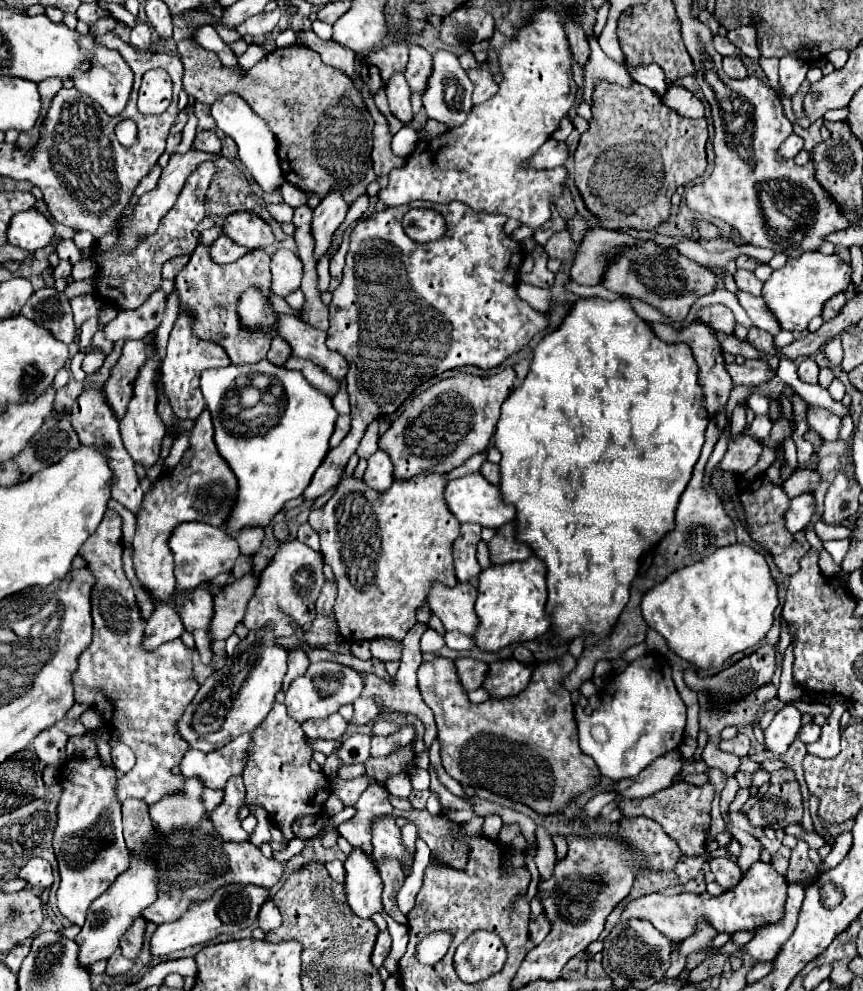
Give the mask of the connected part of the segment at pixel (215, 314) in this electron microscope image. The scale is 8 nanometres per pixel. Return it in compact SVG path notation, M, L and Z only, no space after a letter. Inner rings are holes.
M199 244L195 248L195 252L191 254L187 266L175 278L175 290L179 292L179 298L181 298L181 310L187 310L197 318L195 330L193 330L195 336L221 344L233 364L259 362L269 352L271 336L261 334L261 332L243 330L239 324L239 316L235 312L239 296L249 286L259 286L267 296L271 296L271 292L269 292L269 286L271 286L269 262L271 262L271 256L265 250L251 250L241 260L231 262L227 266L215 264L209 256L209 246Z

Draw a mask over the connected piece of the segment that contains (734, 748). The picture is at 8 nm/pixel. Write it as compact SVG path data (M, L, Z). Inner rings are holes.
M737 734L733 740L721 740L719 748L721 748L723 752L731 752L731 754L743 758L743 756L747 756L747 752L749 752L749 738L747 738L745 734Z

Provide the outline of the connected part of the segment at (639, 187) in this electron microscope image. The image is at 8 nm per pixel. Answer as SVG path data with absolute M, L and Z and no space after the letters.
M601 82L595 86L591 100L591 120L587 132L581 134L575 156L575 184L587 208L599 216L607 228L635 228L651 230L669 218L671 196L679 186L699 178L707 168L705 144L709 138L705 118L685 118L667 108L651 88L633 82L631 86L617 86Z

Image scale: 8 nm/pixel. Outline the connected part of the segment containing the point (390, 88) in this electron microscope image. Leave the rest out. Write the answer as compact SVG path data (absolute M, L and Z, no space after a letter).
M395 72L395 76L391 76L391 80L385 84L385 92L387 92L391 112L403 124L407 124L413 118L413 112L411 112L411 88L407 84L405 74Z

